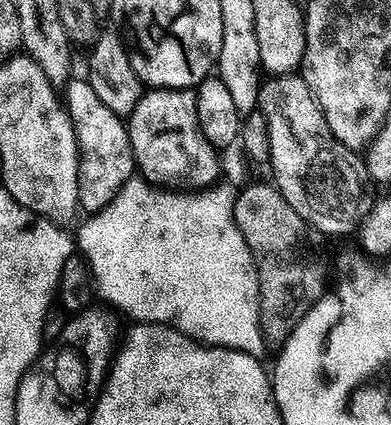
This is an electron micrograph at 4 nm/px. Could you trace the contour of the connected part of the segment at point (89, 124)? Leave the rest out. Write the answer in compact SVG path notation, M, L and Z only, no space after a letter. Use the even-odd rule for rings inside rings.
M73 78L68 81L62 92L62 103L68 110L68 117L72 119L74 134L76 135L76 149L80 152L80 161L78 162L78 202L80 208L85 213L101 212L122 190L122 186L137 171L136 159L130 146L128 137L127 123L114 110L108 109L107 106L98 99L98 94L94 94L94 86L90 86L87 79Z

